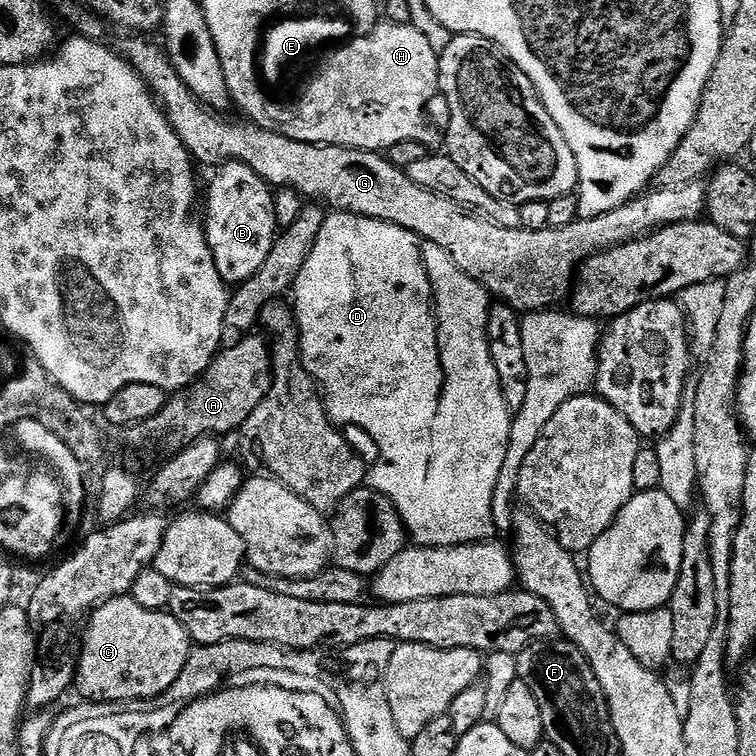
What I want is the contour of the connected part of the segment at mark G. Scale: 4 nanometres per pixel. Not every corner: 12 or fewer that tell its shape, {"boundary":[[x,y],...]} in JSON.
{"boundary":[[157,41],[122,47],[197,165],[402,226],[521,314],[585,260],[699,220],[697,182],[562,228],[498,226],[387,155],[205,108]]}

